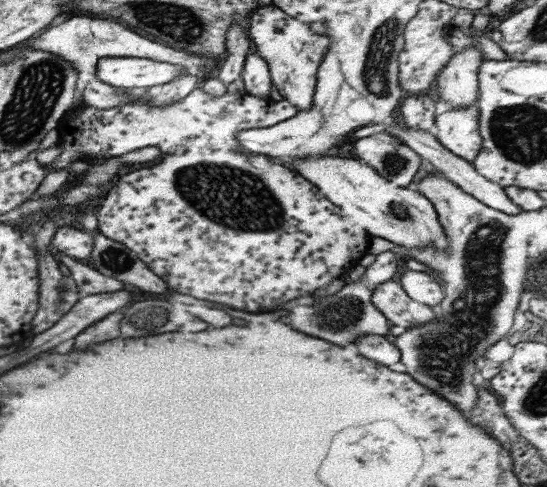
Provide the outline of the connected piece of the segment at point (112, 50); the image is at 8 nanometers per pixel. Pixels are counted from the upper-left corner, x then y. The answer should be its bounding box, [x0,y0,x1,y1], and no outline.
[26,16,217,105]

